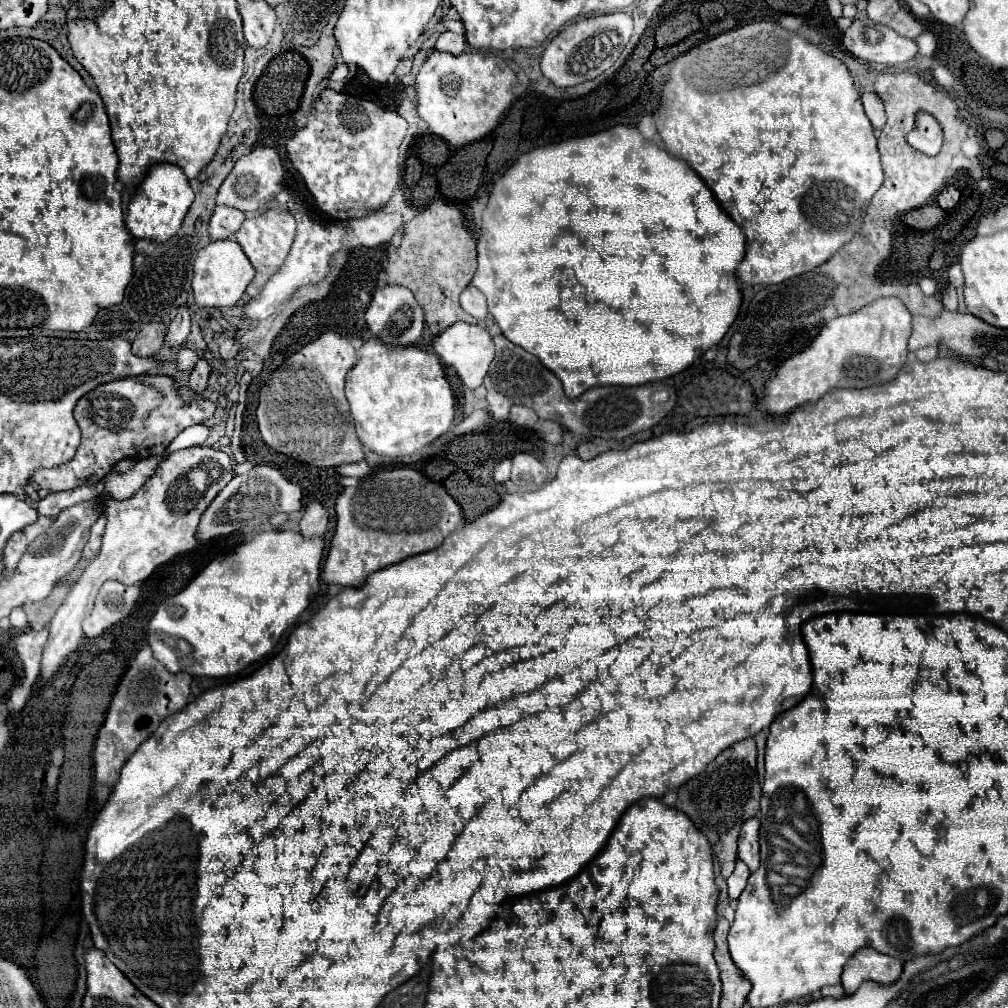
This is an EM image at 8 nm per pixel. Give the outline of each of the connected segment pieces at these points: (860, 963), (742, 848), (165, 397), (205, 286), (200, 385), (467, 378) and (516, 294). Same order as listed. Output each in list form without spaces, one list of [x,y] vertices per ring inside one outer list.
[[[861,948],[853,954],[843,970],[841,984],[847,994],[853,994],[861,982],[873,980],[879,984],[893,984],[903,972],[903,962],[891,956],[885,956],[873,948]]]
[[[749,818],[743,824],[738,839],[737,857],[749,866],[751,872],[759,868],[759,842],[757,842],[759,836],[757,834],[759,834],[759,820]]]
[[[137,376],[121,378],[109,384],[101,384],[75,406],[75,420],[81,428],[81,444],[73,460],[61,464],[59,468],[41,470],[31,476],[39,488],[73,490],[83,484],[95,484],[111,472],[111,468],[123,458],[149,458],[153,454],[163,454],[171,440],[193,424],[203,424],[215,412],[213,402],[197,400],[191,406],[185,406],[181,396],[175,390],[175,384],[169,376]]]
[[[217,240],[197,252],[195,266],[193,266],[193,296],[197,306],[201,308],[221,308],[221,306],[235,306],[253,280],[255,268],[251,266],[249,258],[241,250],[235,240]]]
[[[199,360],[189,375],[189,384],[195,392],[203,392],[208,385],[211,367],[205,360]]]
[[[457,322],[451,328],[447,328],[443,334],[439,334],[433,340],[433,348],[435,348],[437,356],[441,358],[441,364],[453,366],[455,372],[459,374],[459,378],[463,380],[463,384],[469,386],[471,390],[475,390],[477,386],[483,384],[489,364],[495,358],[495,346],[493,346],[489,332],[479,324],[467,324],[467,322]]]
[[[609,128],[589,136],[567,138],[555,144],[533,148],[521,154],[515,164],[493,184],[489,204],[483,212],[481,238],[477,242],[479,268],[471,280],[485,296],[489,312],[495,316],[501,332],[517,346],[537,356],[545,368],[555,372],[563,382],[569,398],[581,396],[593,386],[639,386],[657,382],[689,368],[705,350],[715,346],[741,308],[741,288],[737,282],[737,266],[745,256],[745,234],[719,208],[705,182],[679,158],[647,140],[637,128]]]

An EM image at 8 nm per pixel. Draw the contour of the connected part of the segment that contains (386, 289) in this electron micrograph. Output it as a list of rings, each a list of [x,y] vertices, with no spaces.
[[[383,286],[373,292],[373,300],[365,312],[367,328],[373,336],[381,338],[385,344],[393,346],[411,346],[419,340],[425,326],[423,308],[417,304],[413,292],[405,286]]]

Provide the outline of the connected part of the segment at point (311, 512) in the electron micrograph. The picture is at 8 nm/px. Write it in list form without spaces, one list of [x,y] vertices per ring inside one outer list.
[[[311,502],[301,518],[301,534],[305,538],[311,536],[323,536],[327,532],[327,524],[329,524],[329,514],[327,510],[319,504],[319,502]]]

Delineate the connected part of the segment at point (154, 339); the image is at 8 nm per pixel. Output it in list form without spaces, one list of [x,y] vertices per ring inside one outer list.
[[[157,322],[145,324],[145,326],[139,330],[137,338],[133,340],[131,352],[133,352],[135,356],[141,356],[141,358],[155,356],[155,354],[161,350],[165,332],[167,332],[167,326],[161,324],[161,322],[159,322],[159,324],[157,324]]]

